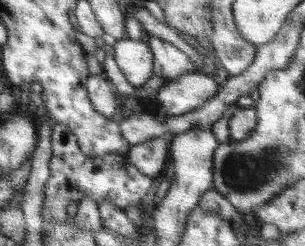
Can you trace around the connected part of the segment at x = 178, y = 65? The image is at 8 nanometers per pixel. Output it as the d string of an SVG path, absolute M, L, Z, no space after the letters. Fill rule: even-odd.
M149 33L144 40L153 52L153 74L162 75L165 83L196 72L196 65L177 46Z

